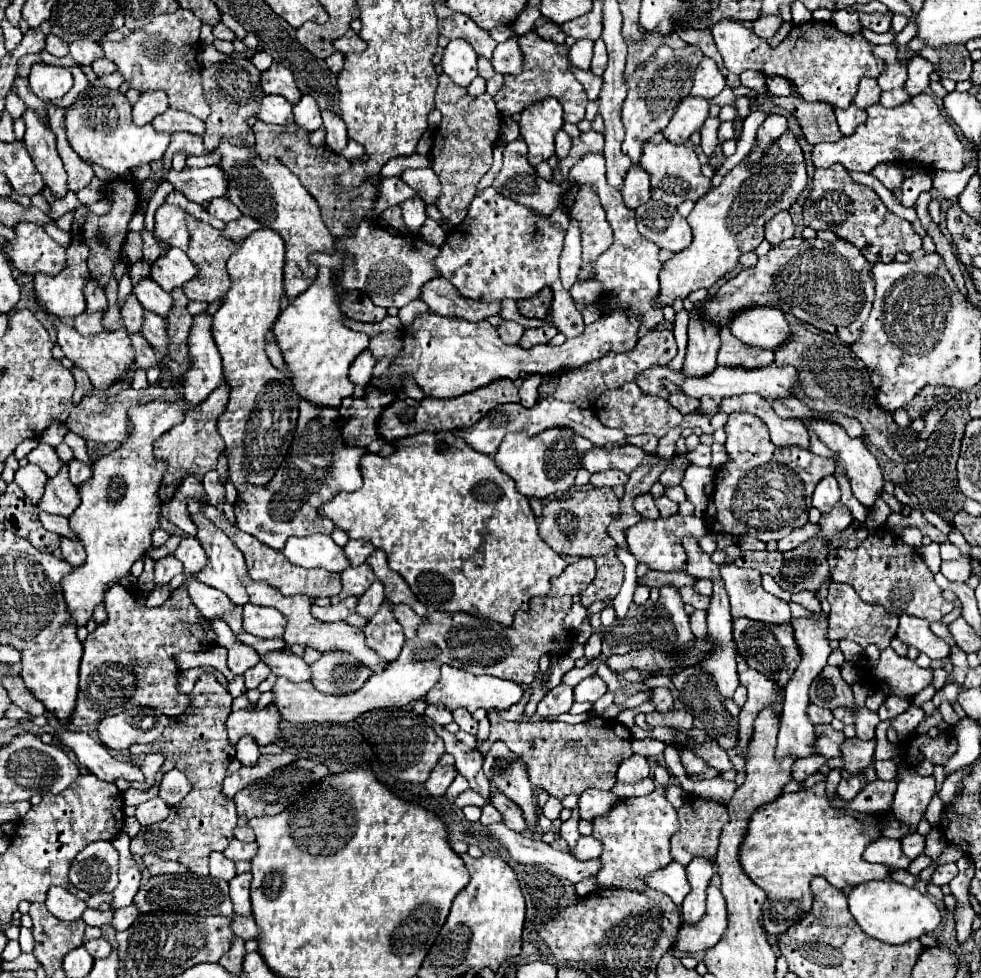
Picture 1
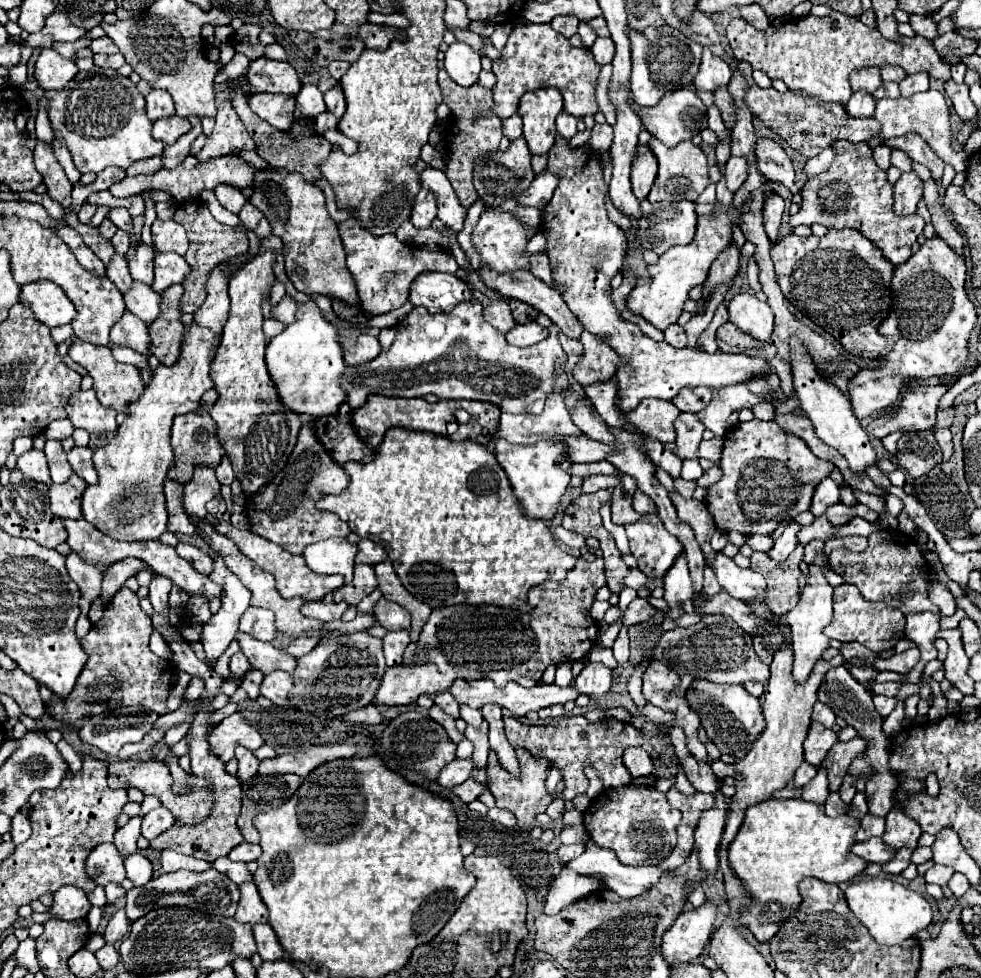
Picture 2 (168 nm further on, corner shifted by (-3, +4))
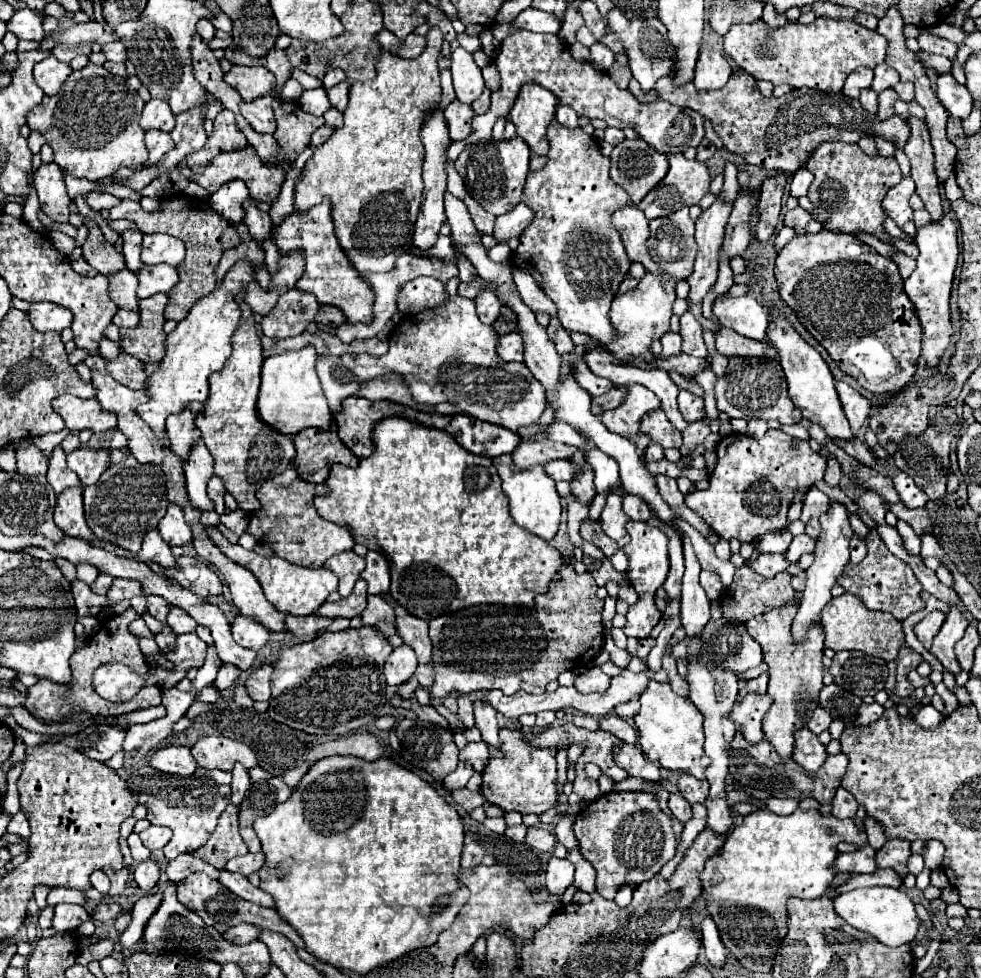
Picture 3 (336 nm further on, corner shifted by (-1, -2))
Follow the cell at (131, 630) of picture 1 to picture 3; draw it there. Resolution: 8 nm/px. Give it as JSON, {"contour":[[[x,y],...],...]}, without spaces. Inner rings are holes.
{"contour":[[[129,608],[125,610],[123,614],[117,614],[113,618],[109,618],[101,630],[101,634],[93,636],[87,640],[87,646],[85,648],[79,648],[75,650],[75,654],[71,656],[71,682],[61,686],[57,682],[47,682],[47,680],[39,680],[35,686],[31,686],[27,690],[27,698],[25,698],[25,710],[39,718],[39,720],[45,720],[45,722],[59,722],[59,718],[69,718],[73,714],[91,714],[91,716],[119,716],[119,714],[129,714],[129,712],[137,712],[137,710],[145,710],[149,706],[159,706],[161,704],[161,690],[157,686],[147,686],[145,690],[141,690],[137,694],[137,698],[129,700],[129,702],[121,702],[121,704],[115,704],[115,702],[105,702],[103,698],[99,698],[95,692],[93,692],[93,686],[91,686],[91,676],[93,676],[93,670],[101,664],[107,664],[107,662],[121,662],[125,666],[129,666],[131,670],[135,670],[137,674],[145,674],[147,672],[147,662],[139,650],[139,638],[133,636],[129,632],[129,624],[139,618],[139,614]]]}

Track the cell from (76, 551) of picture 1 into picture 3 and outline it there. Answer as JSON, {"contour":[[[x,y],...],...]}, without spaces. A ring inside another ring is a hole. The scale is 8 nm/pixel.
{"contour":[[[75,580],[75,582],[73,582],[71,592],[73,592],[73,598],[75,598],[77,618],[83,618],[83,616],[97,616],[97,614],[101,612],[101,608],[105,606],[105,602],[107,602],[105,596],[93,594],[91,588],[89,588],[85,582],[81,582],[81,580]]]}

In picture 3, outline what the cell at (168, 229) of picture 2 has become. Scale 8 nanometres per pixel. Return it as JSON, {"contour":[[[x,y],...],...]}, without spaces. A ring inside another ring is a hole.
{"contour":[[[143,234],[141,260],[145,264],[177,266],[183,258],[185,258],[185,246],[181,244],[181,240],[169,234]]]}

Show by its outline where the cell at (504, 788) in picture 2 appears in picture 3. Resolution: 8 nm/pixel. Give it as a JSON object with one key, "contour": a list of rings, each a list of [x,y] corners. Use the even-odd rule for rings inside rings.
{"contour":[[[503,728],[499,732],[501,746],[489,746],[489,762],[483,770],[481,794],[489,804],[499,806],[505,812],[521,812],[521,814],[543,814],[545,810],[557,804],[557,750],[529,746],[521,738],[519,730]]]}

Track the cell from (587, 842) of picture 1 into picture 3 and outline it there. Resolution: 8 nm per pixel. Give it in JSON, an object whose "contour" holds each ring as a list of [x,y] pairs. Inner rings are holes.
{"contour":[[[553,856],[549,860],[547,872],[545,872],[545,876],[547,876],[547,890],[551,894],[561,896],[571,886],[573,872],[575,872],[575,868],[573,868],[573,864],[567,858],[565,860],[559,860],[559,858]]]}

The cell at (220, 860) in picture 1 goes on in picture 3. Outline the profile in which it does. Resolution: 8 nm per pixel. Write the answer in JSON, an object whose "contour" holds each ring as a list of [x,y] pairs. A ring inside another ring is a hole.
{"contour":[[[221,870],[221,878],[219,882],[229,888],[235,896],[247,900],[247,902],[253,902],[257,906],[263,906],[263,908],[275,908],[275,902],[273,902],[273,896],[263,892],[261,888],[255,888],[245,876],[241,874],[233,874],[233,872],[227,872],[227,870]]]}

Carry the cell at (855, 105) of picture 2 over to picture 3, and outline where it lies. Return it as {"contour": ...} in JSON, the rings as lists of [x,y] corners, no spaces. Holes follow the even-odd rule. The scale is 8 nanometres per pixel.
{"contour":[[[865,88],[865,90],[861,90],[861,96],[859,96],[859,102],[861,102],[861,106],[867,110],[867,112],[871,112],[871,114],[875,114],[877,112],[877,92],[875,90],[871,90],[871,88]]]}

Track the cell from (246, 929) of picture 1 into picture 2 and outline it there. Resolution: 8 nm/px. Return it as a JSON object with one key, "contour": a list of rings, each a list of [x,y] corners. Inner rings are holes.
{"contour":[[[253,924],[253,936],[257,942],[257,952],[263,960],[281,960],[281,944],[269,924]]]}

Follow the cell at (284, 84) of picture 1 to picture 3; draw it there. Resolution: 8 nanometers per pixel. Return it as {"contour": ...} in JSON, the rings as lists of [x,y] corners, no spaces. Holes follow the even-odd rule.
{"contour":[[[233,66],[223,80],[233,86],[245,102],[253,102],[259,96],[265,96],[273,90],[273,74],[263,66]]]}

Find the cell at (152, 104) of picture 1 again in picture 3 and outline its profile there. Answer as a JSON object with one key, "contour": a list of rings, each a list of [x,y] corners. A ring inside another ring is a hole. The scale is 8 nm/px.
{"contour":[[[153,98],[153,100],[149,100],[145,104],[139,126],[143,130],[157,128],[157,130],[163,130],[163,132],[171,132],[175,128],[175,116],[169,110],[169,104],[165,104],[163,100],[155,100]]]}

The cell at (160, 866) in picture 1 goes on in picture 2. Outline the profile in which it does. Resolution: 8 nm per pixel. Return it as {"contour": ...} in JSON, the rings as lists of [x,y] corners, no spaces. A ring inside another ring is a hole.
{"contour":[[[163,850],[159,862],[161,862],[165,872],[177,872],[177,870],[195,870],[195,872],[201,872],[201,870],[209,870],[211,868],[209,862],[193,858],[193,856],[179,854],[175,850]]]}

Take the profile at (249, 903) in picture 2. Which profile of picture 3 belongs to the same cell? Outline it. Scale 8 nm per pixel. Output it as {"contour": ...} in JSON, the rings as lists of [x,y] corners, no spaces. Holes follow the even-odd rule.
{"contour":[[[239,924],[239,926],[233,926],[231,930],[223,932],[223,938],[227,942],[233,942],[233,944],[245,944],[245,942],[251,942],[259,936],[259,928],[253,926],[253,924]]]}

